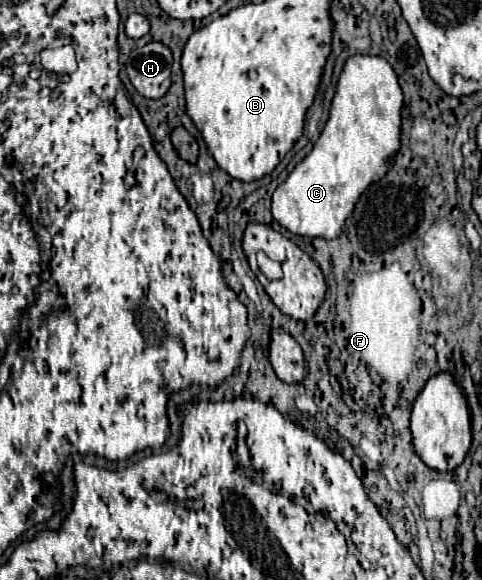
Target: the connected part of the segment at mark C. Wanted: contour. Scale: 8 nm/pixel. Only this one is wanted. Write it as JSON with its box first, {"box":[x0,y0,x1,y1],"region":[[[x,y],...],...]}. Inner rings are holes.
{"box":[271,55,403,237],"region":[[[353,55],[347,59],[345,69],[339,77],[337,91],[331,103],[331,113],[325,129],[313,151],[291,171],[291,175],[275,189],[271,213],[287,231],[303,237],[339,237],[345,219],[353,213],[353,207],[361,193],[375,181],[383,179],[393,165],[395,153],[401,147],[401,109],[403,91],[399,87],[397,75],[383,57]]]}

